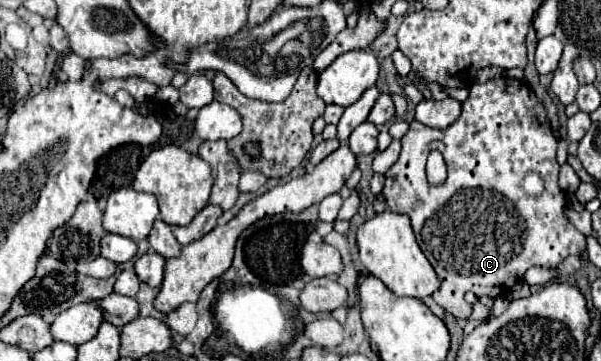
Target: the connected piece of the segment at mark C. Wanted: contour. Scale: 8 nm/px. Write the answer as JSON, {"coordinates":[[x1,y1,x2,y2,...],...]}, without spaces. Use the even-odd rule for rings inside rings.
{"coordinates":[[501,76,485,84,473,84,469,98,463,102,461,116,451,126,439,130,413,122,409,132,401,138,401,144,403,148,399,160,385,174,383,194,389,210,407,214,411,218,417,244,441,280,441,288,433,294,433,300,443,306,445,312,453,314,455,318,467,318,469,304,461,302,467,292,497,298,507,294,513,284,521,282,523,274,531,266,551,268,571,254,583,254,585,236,577,232,567,218,567,198,565,192,561,196,561,188,557,184,557,138,553,136,543,102,523,80],[433,150,439,150,447,164,447,180,439,186,431,186,425,176,427,156],[529,170,537,170,545,180,545,192,537,198,527,196,519,184]]}

